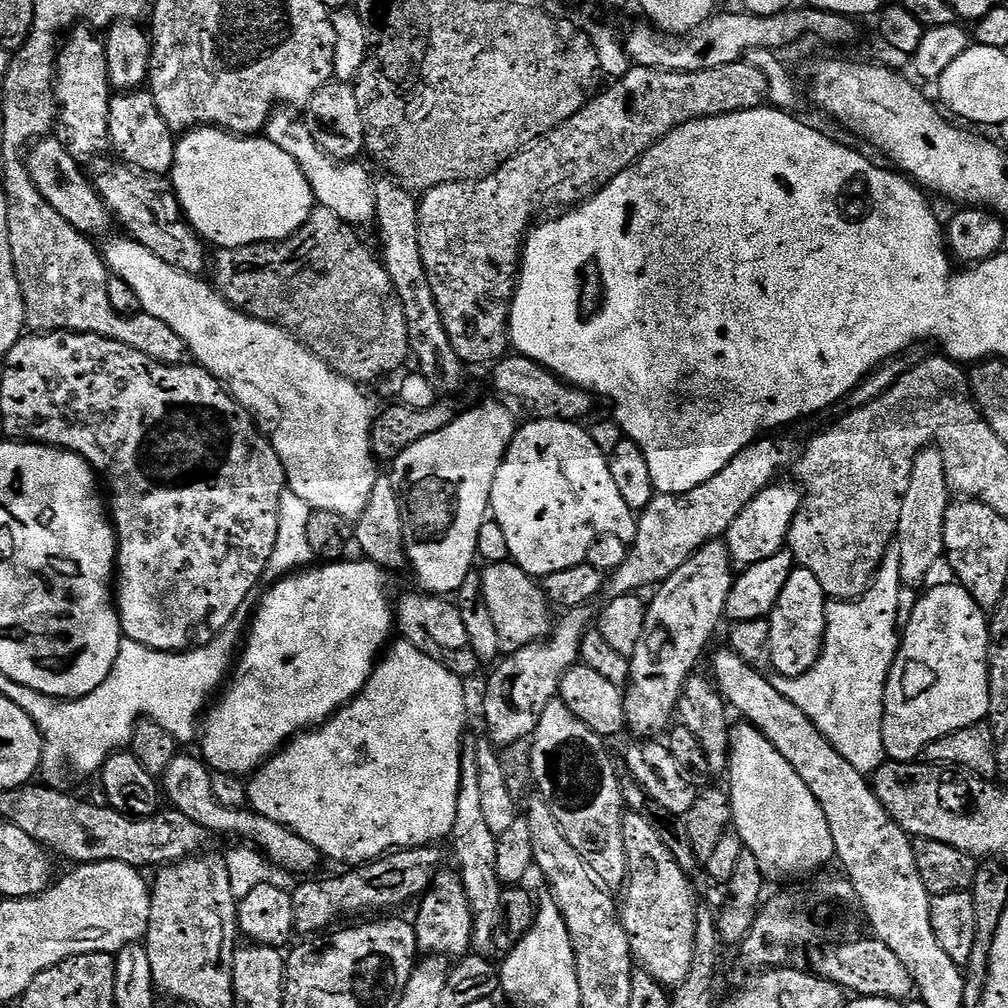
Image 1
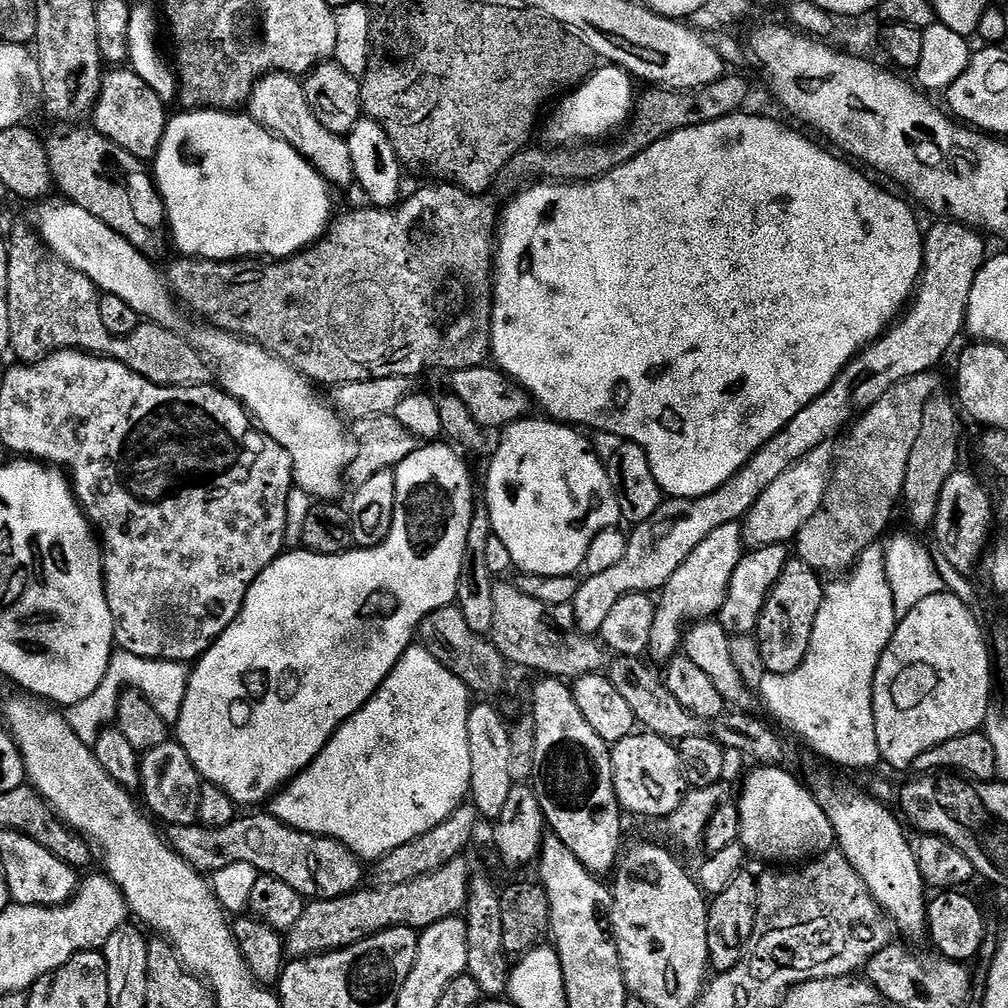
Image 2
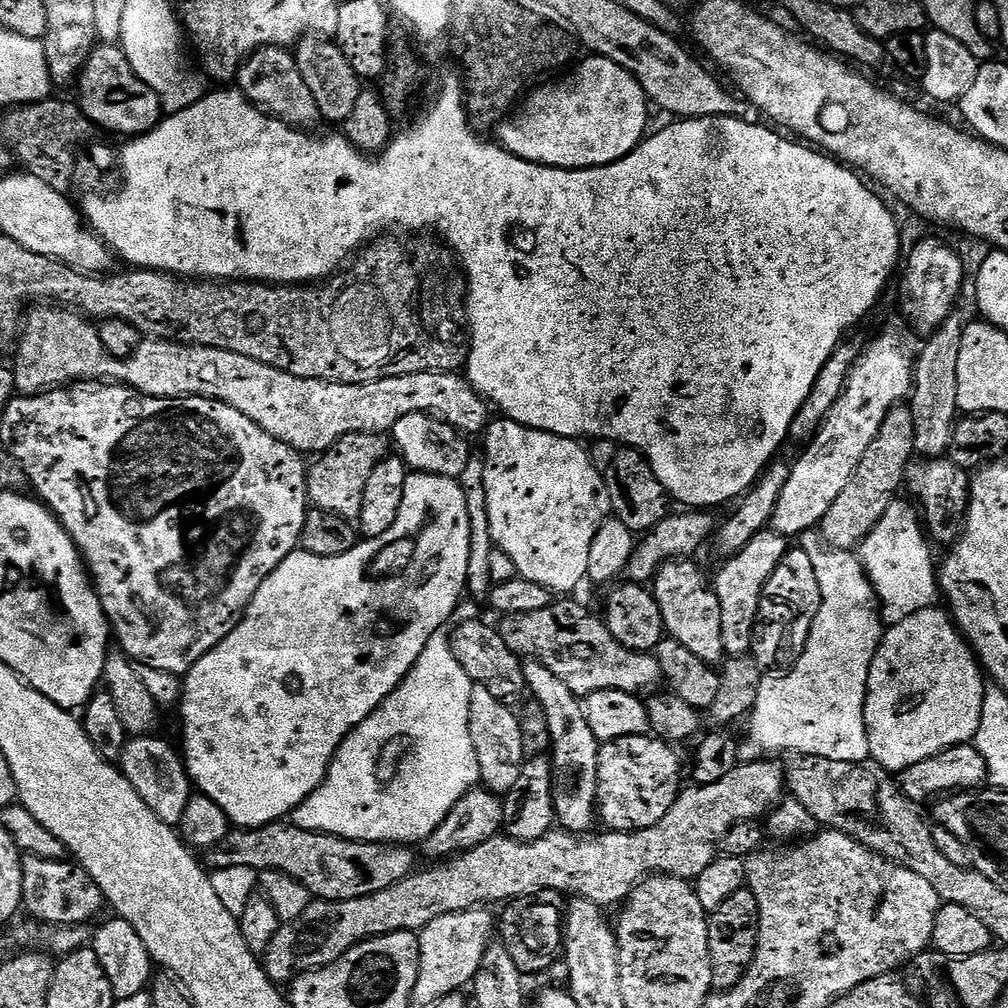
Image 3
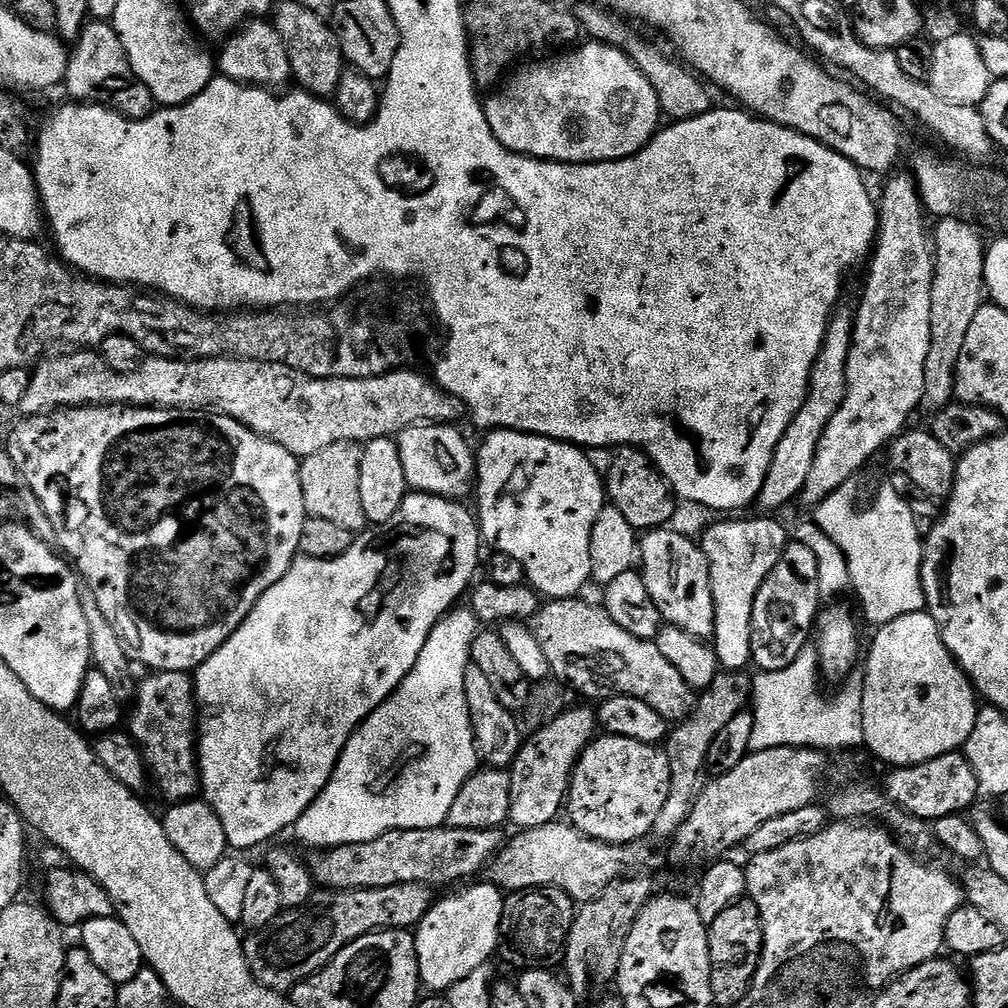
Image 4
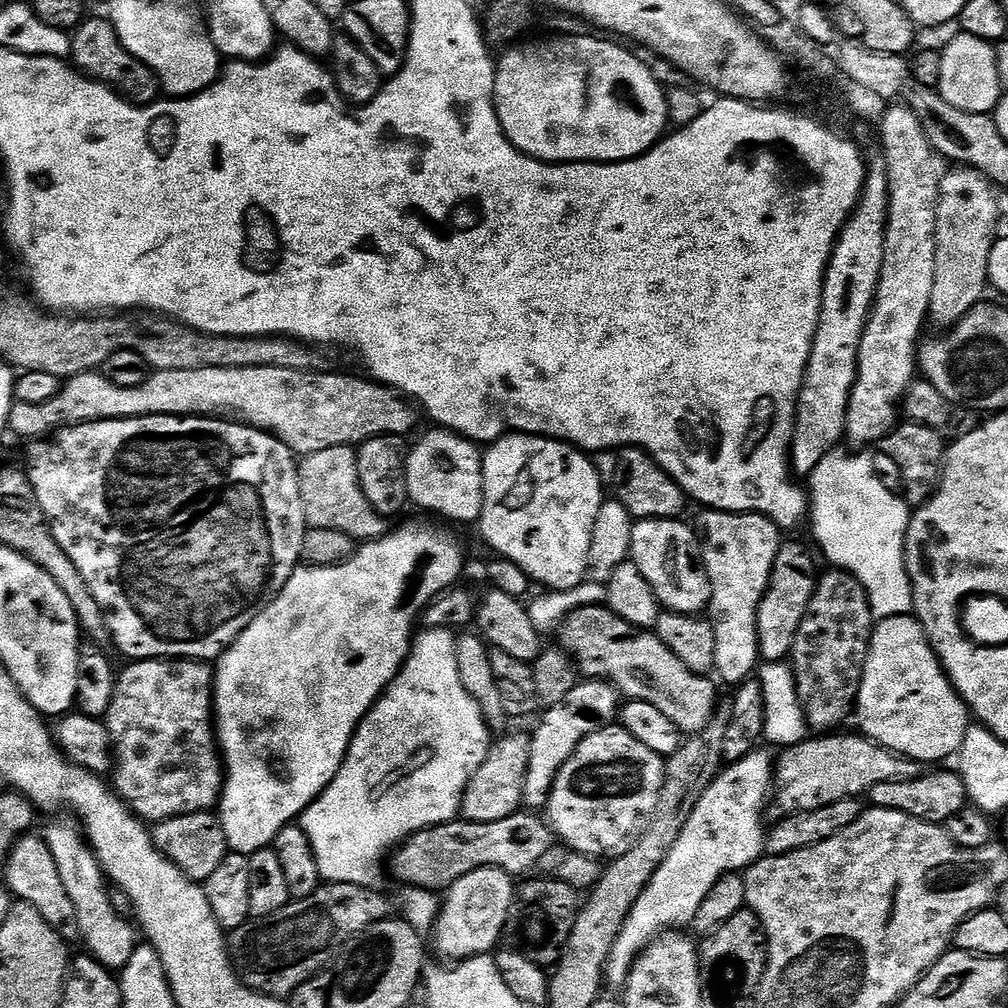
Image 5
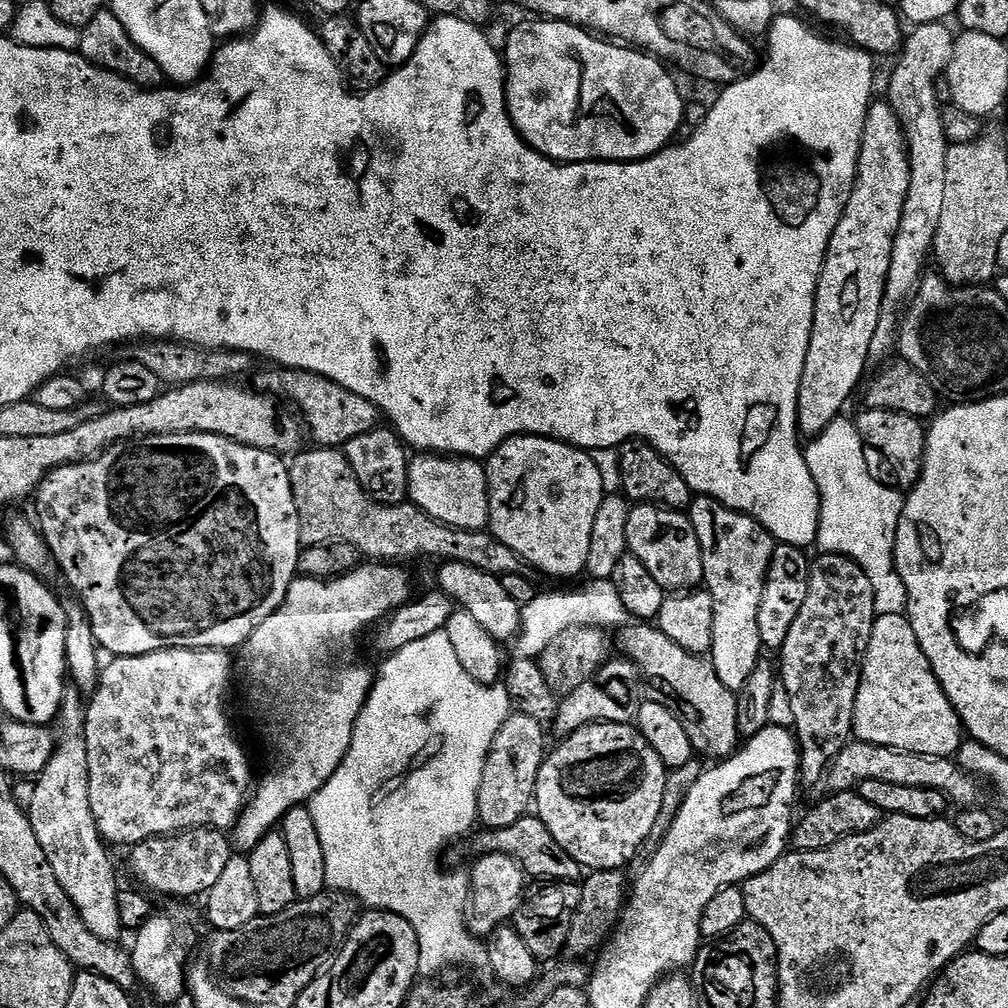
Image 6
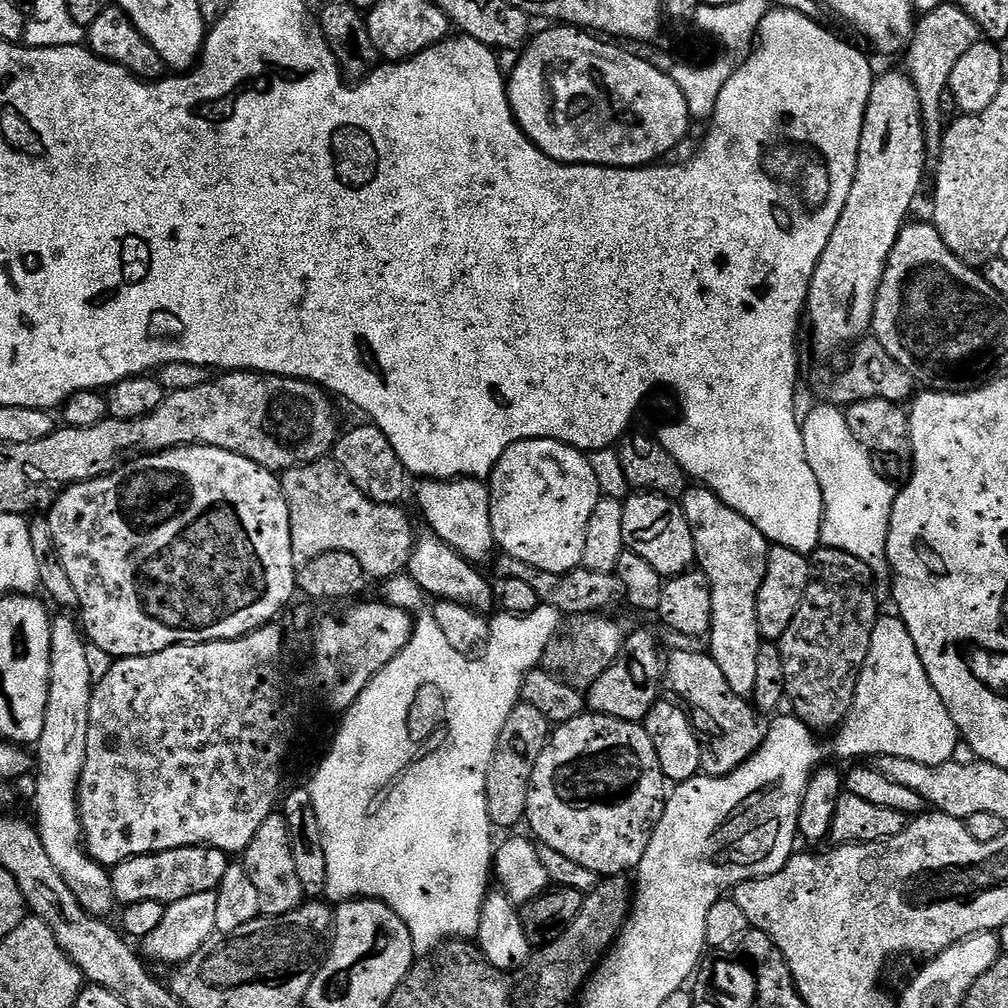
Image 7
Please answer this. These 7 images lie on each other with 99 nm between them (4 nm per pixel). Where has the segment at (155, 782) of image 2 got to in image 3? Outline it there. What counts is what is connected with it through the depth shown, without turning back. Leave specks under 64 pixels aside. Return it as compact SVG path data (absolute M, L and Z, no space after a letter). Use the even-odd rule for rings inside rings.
M151 734L129 738L120 755L118 767L130 782L130 786L138 790L138 798L142 798L142 802L146 802L146 806L150 806L150 810L154 810L154 814L162 818L162 822L176 826L179 825L182 814L186 810L186 802L190 802L190 798L194 795L194 785L188 779L188 769L184 767L181 753L177 749L175 752L166 741L159 740L158 737L159 735Z

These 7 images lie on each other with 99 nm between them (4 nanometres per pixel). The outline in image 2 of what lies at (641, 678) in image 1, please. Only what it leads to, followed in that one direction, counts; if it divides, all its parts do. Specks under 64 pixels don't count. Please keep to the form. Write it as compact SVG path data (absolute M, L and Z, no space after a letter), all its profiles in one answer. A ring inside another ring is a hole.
M739 523L718 526L718 530L713 530L708 537L702 538L702 542L698 542L698 546L694 546L694 554L690 554L690 558L674 570L674 578L670 578L668 585L659 593L647 650L649 657L661 662L671 660L681 651L689 622L699 622L719 613L726 602L730 578L734 578L734 570L738 570L738 562L745 551L744 529Z

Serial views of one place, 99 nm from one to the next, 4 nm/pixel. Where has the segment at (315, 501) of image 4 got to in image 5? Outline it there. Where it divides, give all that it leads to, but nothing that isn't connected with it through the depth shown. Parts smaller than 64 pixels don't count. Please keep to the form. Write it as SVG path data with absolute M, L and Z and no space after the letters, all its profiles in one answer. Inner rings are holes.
M330 446L330 450L318 450L318 454L310 454L299 461L302 510L306 514L309 528L342 530L342 534L350 534L350 538L354 538L357 542L379 540L380 537L388 535L390 531L389 521L376 513L374 506L370 506L370 502L362 490L358 478L356 454L357 449L352 446Z

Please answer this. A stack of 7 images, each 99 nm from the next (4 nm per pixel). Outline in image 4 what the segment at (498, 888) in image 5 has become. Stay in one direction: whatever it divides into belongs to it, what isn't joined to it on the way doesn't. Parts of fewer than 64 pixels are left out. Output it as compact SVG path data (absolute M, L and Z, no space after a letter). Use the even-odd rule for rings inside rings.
M483 882L483 883L484 884L473 883L471 886L468 886L468 887L473 886L473 888L468 888L465 890L465 892L456 892L453 894L453 896L446 897L445 900L437 899L435 903L433 903L432 909L428 911L428 913L422 919L420 919L419 924L417 924L414 929L414 935L416 938L416 953L418 954L418 970L420 971L420 982L421 982L421 985L423 985L423 987L427 989L429 993L432 993L432 994L447 993L449 988L453 988L455 984L457 984L458 982L462 982L462 978L470 978L470 974L474 974L474 970L478 970L478 966L482 966L483 964L489 963L489 961L493 959L491 956L495 957L497 955L498 949L500 947L500 923L502 922L502 914L504 913L504 901L506 899L506 896L505 896L505 893L501 891L501 889L497 888L495 884L491 882Z

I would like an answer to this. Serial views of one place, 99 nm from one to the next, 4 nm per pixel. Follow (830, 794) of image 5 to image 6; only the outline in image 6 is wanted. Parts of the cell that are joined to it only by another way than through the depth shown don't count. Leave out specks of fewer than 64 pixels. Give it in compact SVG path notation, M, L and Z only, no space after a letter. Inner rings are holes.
M856 740L847 744L838 758L832 760L828 767L826 788L829 793L850 792L859 789L862 782L890 782L890 786L918 786L926 790L938 790L953 805L960 804L956 806L961 809L974 808L981 803L981 781L968 772L963 772L955 759L899 752L897 748Z

